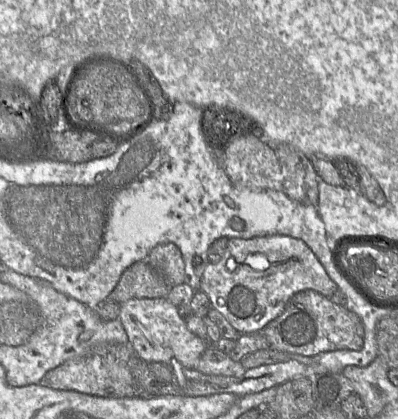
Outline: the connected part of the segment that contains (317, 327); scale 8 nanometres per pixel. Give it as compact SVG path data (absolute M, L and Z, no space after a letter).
M314 290L294 294L284 312L269 322L262 333L270 342L271 348L302 356L316 356L336 350L359 351L363 348L365 335L358 315Z

